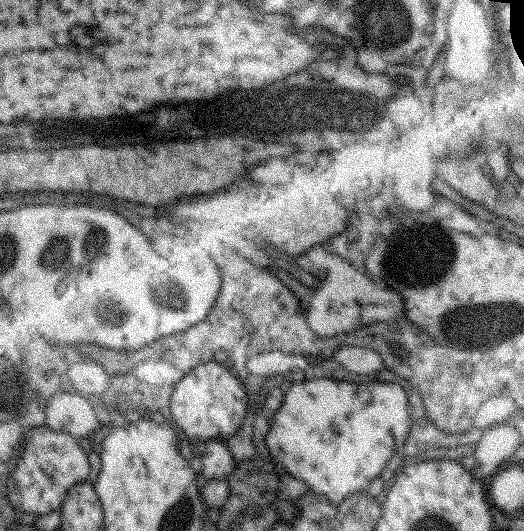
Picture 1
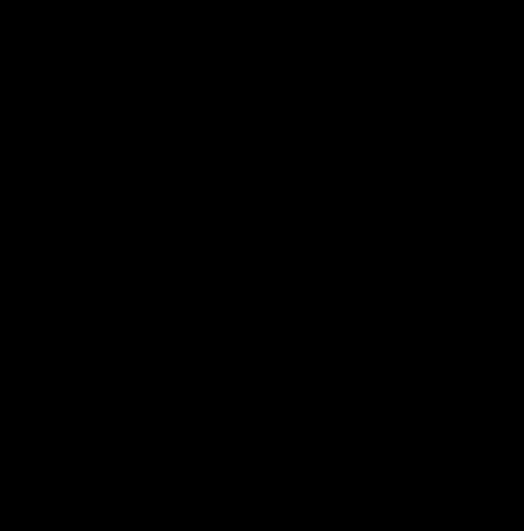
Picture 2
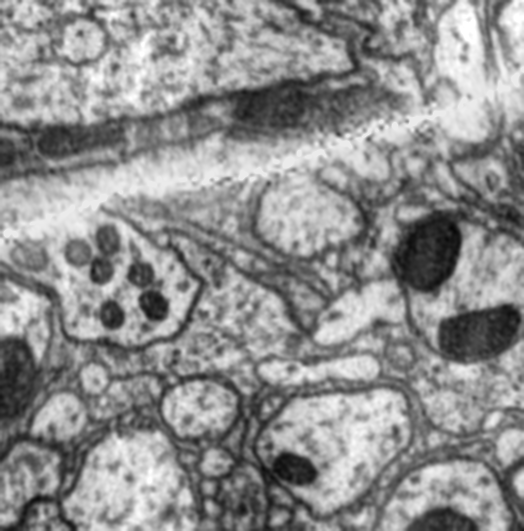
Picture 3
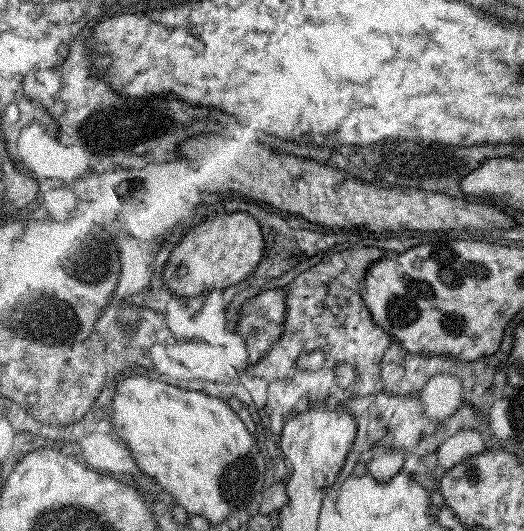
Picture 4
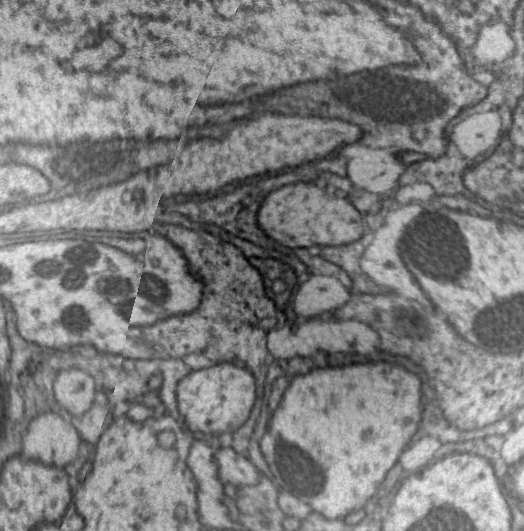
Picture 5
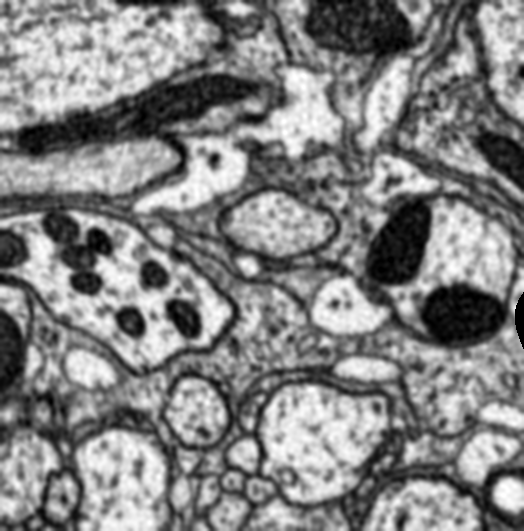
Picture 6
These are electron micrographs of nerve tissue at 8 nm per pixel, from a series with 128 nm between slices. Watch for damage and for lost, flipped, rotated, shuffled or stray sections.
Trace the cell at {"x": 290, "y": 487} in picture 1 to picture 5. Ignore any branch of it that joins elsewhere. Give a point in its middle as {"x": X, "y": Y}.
{"x": 291, "y": 505}

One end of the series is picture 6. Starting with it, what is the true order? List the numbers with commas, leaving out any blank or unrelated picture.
6, 1, 3, 5, 4

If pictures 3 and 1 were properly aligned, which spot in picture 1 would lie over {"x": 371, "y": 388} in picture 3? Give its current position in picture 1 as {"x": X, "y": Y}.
{"x": 366, "y": 382}

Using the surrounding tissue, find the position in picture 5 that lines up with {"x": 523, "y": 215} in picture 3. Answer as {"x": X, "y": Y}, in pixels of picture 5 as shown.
{"x": 514, "y": 203}

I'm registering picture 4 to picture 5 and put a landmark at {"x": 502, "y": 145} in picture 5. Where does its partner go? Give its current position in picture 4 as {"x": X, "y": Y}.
{"x": 14, "y": 140}

